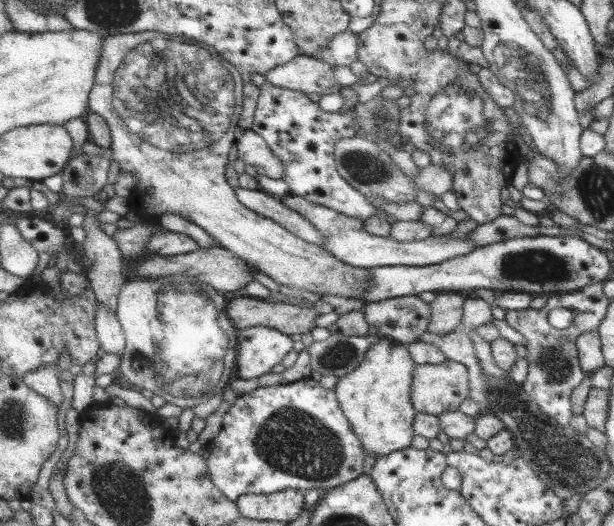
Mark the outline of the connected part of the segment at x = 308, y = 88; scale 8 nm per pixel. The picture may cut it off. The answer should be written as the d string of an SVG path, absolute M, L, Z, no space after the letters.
M298 55L266 72L264 77L268 83L284 89L322 96L336 93L342 87L334 80L333 68L329 63L310 56Z

